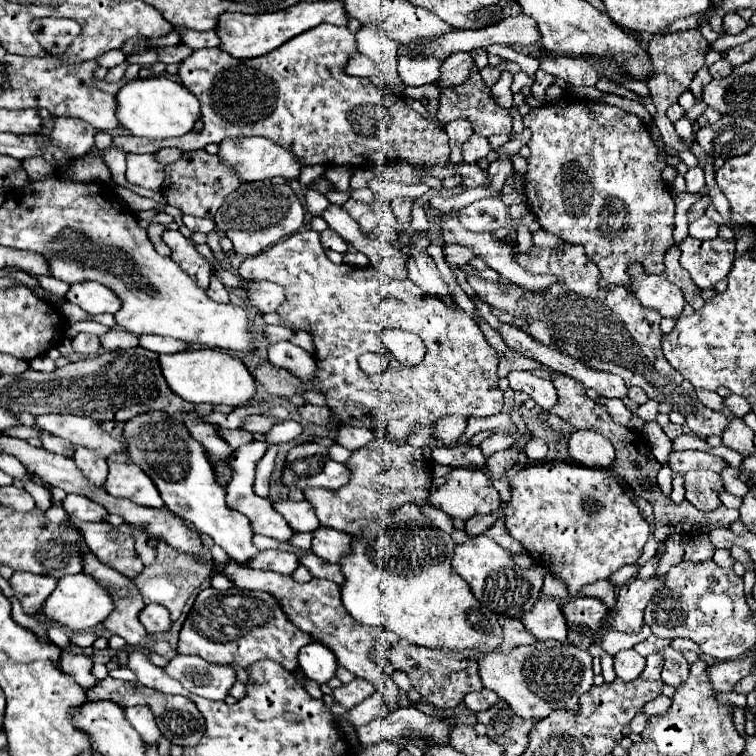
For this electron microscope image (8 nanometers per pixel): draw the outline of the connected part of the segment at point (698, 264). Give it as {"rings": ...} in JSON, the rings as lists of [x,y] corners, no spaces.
{"rings":[[[686,237],[680,243],[680,251],[682,267],[700,289],[712,289],[718,281],[726,279],[734,263],[734,241],[722,237],[710,241]]]}

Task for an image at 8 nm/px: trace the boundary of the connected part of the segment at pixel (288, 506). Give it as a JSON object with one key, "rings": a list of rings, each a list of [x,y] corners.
{"rings":[[[278,501],[274,503],[274,509],[286,519],[286,523],[298,533],[298,531],[314,531],[320,527],[318,517],[314,515],[314,509],[308,501]]]}

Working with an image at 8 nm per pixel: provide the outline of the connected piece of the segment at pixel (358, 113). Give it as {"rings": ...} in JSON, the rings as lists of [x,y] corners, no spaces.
{"rings":[[[322,23],[294,39],[280,45],[268,55],[256,59],[236,59],[222,49],[198,49],[180,63],[180,81],[192,93],[196,93],[202,105],[204,129],[200,133],[190,131],[180,139],[146,141],[142,137],[118,135],[114,137],[114,149],[122,153],[156,153],[162,147],[180,147],[182,151],[204,149],[208,143],[220,143],[224,139],[240,139],[260,135],[284,149],[292,151],[300,165],[384,165],[386,161],[404,161],[410,165],[448,165],[448,137],[438,125],[432,125],[422,115],[412,111],[404,99],[384,93],[370,79],[350,77],[344,67],[350,55],[356,51],[356,35],[348,27],[336,27]]]}

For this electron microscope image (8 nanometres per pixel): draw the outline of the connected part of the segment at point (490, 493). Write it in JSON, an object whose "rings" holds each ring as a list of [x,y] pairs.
{"rings":[[[452,469],[444,477],[436,477],[430,485],[430,495],[426,499],[432,507],[444,511],[452,519],[468,521],[474,515],[496,513],[500,509],[500,495],[492,485],[492,479],[480,469]]]}

